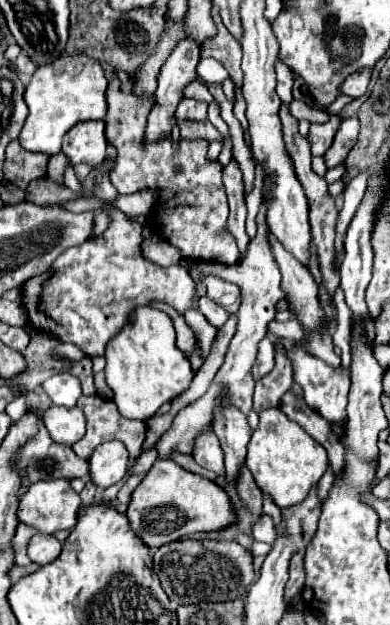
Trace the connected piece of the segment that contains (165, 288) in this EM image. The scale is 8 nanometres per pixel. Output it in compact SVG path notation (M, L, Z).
M101 170L95 176L95 198L101 200L103 210L111 218L109 228L101 238L67 248L45 274L31 278L23 286L23 306L29 320L37 328L55 334L61 342L79 346L87 356L101 356L105 352L109 338L113 338L113 334L117 334L129 320L131 308L145 306L151 300L161 300L183 314L183 310L191 308L191 300L197 290L197 284L185 266L173 264L169 268L161 268L141 256L139 246L143 242L143 224L133 222L113 206L119 192L111 184L109 174L111 170Z

